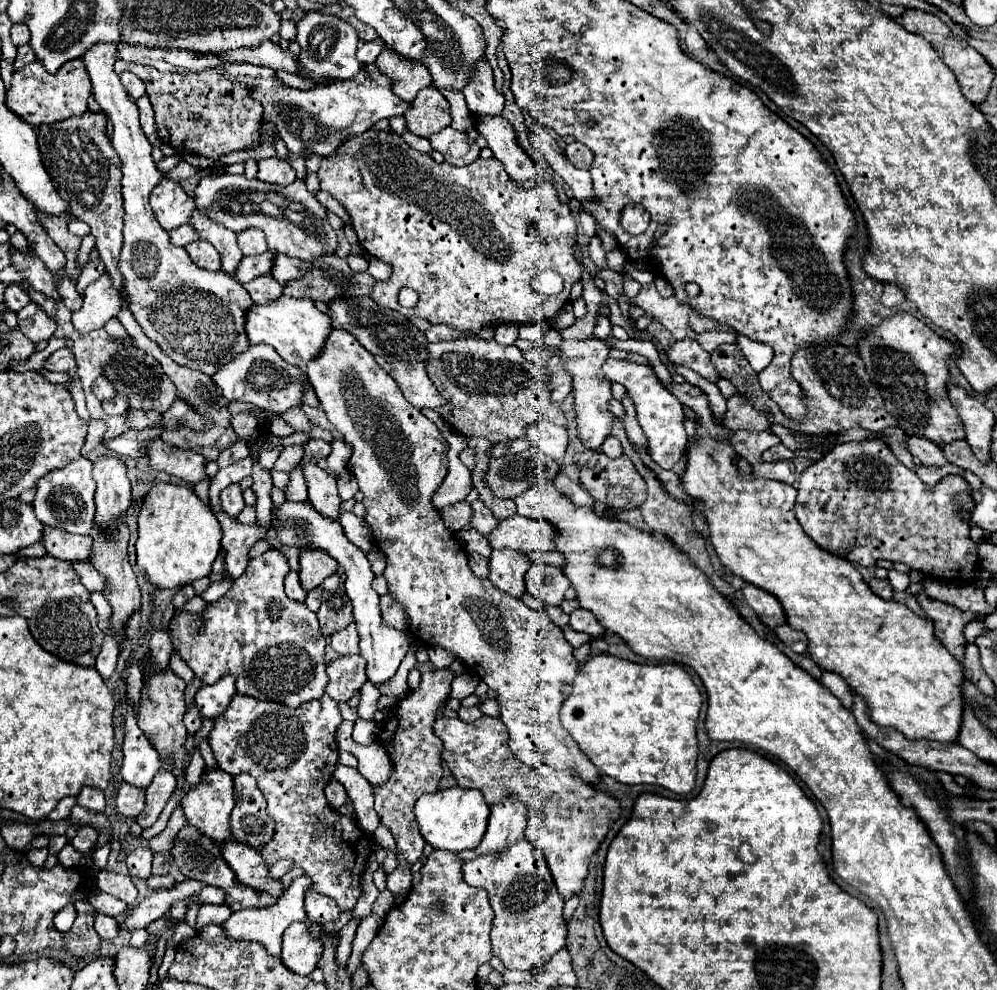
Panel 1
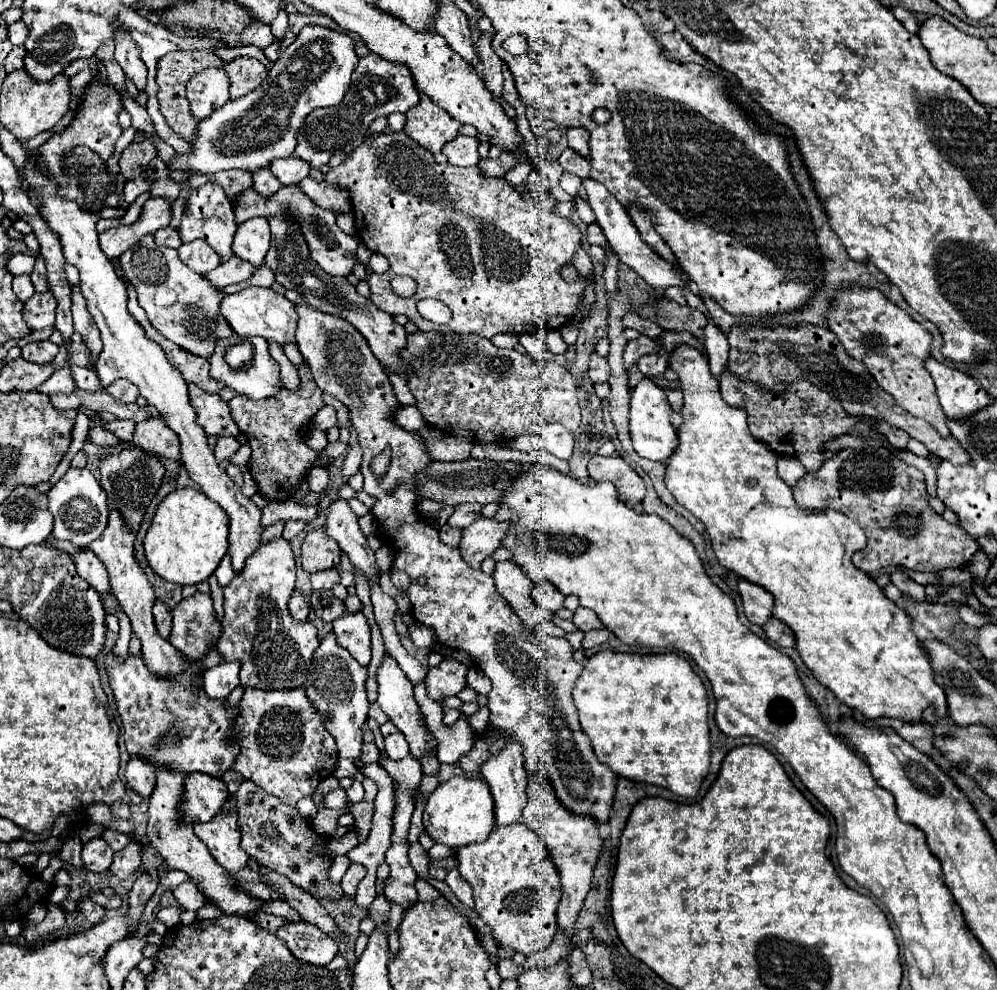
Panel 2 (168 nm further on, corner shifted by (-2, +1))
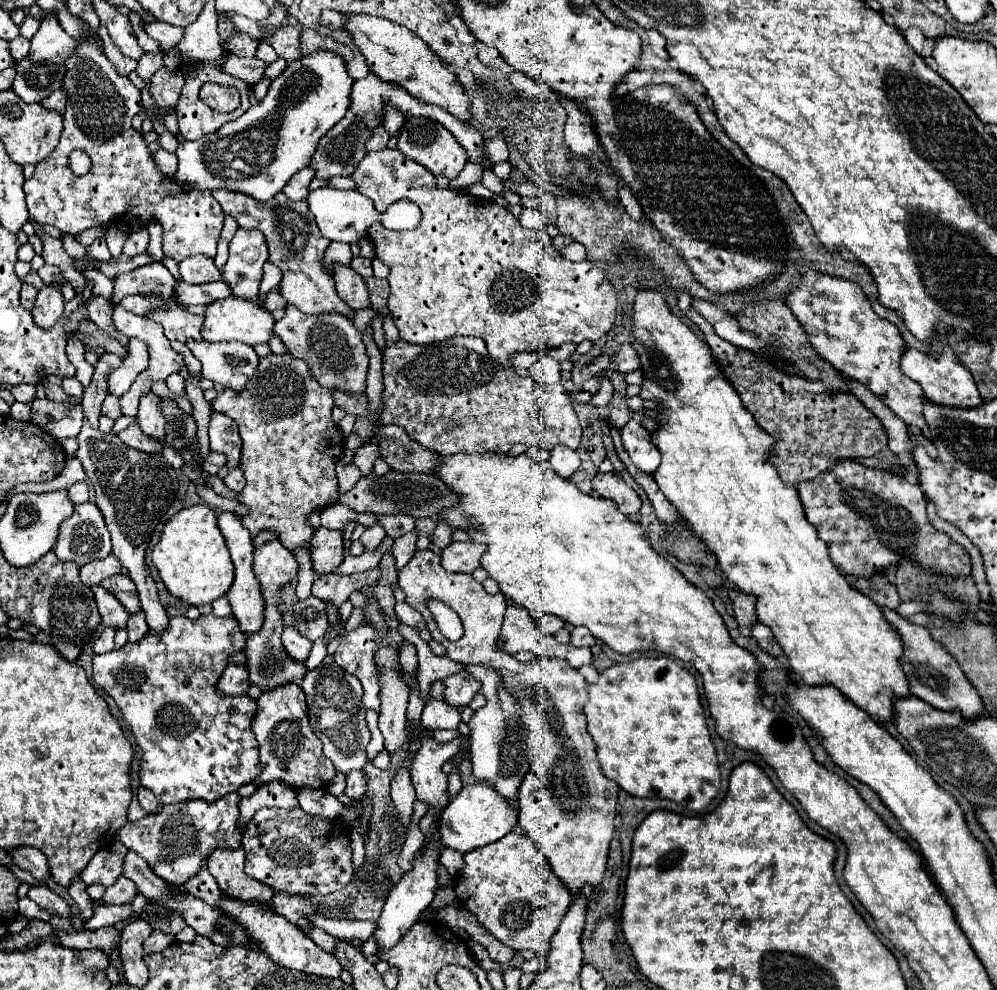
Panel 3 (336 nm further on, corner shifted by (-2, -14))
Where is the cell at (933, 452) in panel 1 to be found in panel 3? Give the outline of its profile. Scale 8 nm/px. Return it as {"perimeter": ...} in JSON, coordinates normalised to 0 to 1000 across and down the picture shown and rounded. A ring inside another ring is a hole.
{"perimeter":[[[683,297],[679,309],[693,325],[703,331],[723,378],[739,394],[747,412],[755,418],[759,428],[775,442],[771,467],[779,473],[785,487],[789,487],[791,491],[799,491],[834,475],[848,463],[854,465],[876,461],[890,451],[890,436],[884,424],[874,414],[870,414],[856,398],[836,398],[829,396],[823,386],[787,380],[785,376],[779,376],[773,366],[765,364],[765,360],[739,352],[721,341],[715,329],[693,311],[691,297]]]}

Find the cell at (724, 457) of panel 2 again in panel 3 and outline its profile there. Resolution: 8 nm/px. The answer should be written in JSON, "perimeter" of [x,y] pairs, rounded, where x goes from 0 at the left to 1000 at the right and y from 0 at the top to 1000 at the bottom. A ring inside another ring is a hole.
{"perimeter":[[[641,293],[637,301],[633,349],[641,358],[649,382],[641,400],[655,406],[661,400],[661,434],[655,438],[655,448],[663,457],[663,469],[655,479],[661,495],[719,562],[729,586],[759,602],[761,628],[775,636],[803,691],[838,693],[878,729],[896,729],[896,703],[912,703],[912,687],[904,679],[904,642],[888,628],[884,614],[860,598],[834,568],[831,552],[823,547],[819,533],[807,523],[799,493],[785,489],[779,475],[769,467],[775,444],[747,414],[735,390],[723,382],[711,349],[671,315],[665,297],[657,293]]]}

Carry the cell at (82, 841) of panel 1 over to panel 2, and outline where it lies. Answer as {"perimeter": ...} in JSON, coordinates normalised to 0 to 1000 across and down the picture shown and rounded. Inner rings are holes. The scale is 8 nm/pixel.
{"perimeter":[[[95,845],[87,854],[83,854],[81,866],[85,870],[87,880],[103,882],[113,872],[113,858],[107,854],[107,849],[103,845]]]}

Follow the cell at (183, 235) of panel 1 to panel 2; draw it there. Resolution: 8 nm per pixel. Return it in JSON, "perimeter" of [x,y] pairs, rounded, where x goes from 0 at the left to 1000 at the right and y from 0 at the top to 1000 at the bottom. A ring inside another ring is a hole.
{"perimeter":[[[161,231],[161,233],[155,233],[153,235],[153,241],[157,247],[165,247],[165,249],[174,249],[178,252],[182,247],[182,241],[180,241],[180,235],[176,231]]]}

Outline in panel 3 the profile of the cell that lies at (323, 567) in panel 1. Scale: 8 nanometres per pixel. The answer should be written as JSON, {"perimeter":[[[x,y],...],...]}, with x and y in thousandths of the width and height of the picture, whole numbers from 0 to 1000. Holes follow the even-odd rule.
{"perimeter":[[[320,533],[312,543],[312,568],[318,582],[332,580],[346,564],[342,535]]]}

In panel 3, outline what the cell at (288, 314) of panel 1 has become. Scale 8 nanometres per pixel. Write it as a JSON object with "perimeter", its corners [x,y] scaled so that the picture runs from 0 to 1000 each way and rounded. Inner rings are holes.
{"perimeter":[[[230,299],[226,303],[218,303],[208,309],[202,337],[208,345],[234,345],[234,343],[238,343],[238,345],[256,349],[256,347],[270,347],[270,343],[276,339],[274,327],[276,327],[276,321],[266,309]]]}

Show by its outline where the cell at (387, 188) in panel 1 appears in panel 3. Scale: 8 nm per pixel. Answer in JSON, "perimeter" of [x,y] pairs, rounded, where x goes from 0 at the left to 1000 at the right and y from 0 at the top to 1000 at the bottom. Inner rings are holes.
{"perimeter":[[[398,149],[368,154],[350,180],[358,186],[358,192],[364,198],[374,202],[382,216],[402,200],[416,204],[424,214],[420,228],[414,232],[388,232],[378,224],[368,236],[376,248],[376,261],[392,273],[388,279],[392,289],[388,309],[402,343],[434,347],[452,339],[478,339],[486,343],[488,354],[496,364],[511,370],[511,358],[515,356],[547,356],[565,345],[597,345],[613,333],[617,325],[619,297],[605,273],[591,263],[579,267],[563,261],[553,248],[553,238],[547,232],[525,230],[511,210],[505,210],[494,202],[472,198],[466,192],[440,190],[436,178],[426,168],[410,162]]]}

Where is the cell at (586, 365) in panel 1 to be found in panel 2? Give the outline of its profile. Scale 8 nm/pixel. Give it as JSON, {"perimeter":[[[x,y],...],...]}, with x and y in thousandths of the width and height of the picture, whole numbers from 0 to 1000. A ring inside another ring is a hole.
{"perimeter":[[[595,357],[593,365],[591,365],[591,381],[595,387],[603,387],[603,385],[609,385],[611,383],[611,369],[609,369],[609,363],[601,361],[599,357]]]}

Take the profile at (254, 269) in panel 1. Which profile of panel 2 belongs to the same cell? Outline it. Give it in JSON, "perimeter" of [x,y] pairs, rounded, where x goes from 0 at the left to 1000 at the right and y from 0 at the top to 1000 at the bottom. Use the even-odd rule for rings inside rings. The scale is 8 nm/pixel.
{"perimeter":[[[232,260],[230,264],[222,266],[218,272],[206,276],[204,280],[214,288],[214,290],[226,290],[232,286],[242,286],[254,278],[254,268],[246,268],[242,260]]]}

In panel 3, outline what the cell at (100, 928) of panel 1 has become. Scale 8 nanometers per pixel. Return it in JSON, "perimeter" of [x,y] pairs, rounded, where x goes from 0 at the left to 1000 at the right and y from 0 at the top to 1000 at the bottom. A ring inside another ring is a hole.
{"perimeter":[[[43,893],[43,895],[31,895],[31,899],[29,899],[27,905],[29,905],[39,917],[47,919],[49,923],[59,923],[59,925],[71,927],[71,917],[69,917],[69,913],[67,913],[61,905],[53,903],[45,893]]]}

